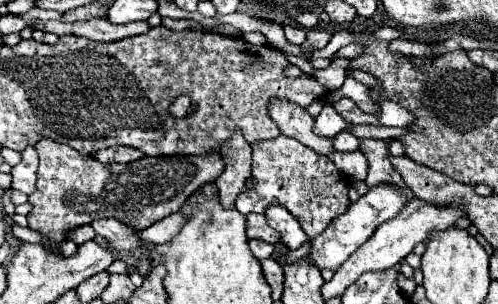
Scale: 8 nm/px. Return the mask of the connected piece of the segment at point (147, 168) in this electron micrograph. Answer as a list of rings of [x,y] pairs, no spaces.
[[[42,139],[36,151],[40,155],[40,167],[36,191],[28,197],[32,203],[28,227],[44,235],[48,241],[42,247],[56,255],[60,255],[60,243],[66,241],[72,229],[90,225],[94,219],[114,217],[138,231],[148,229],[156,221],[176,213],[198,187],[216,181],[224,171],[224,161],[212,151],[206,155],[142,157],[128,165],[98,163],[92,155],[82,155],[52,139]]]

